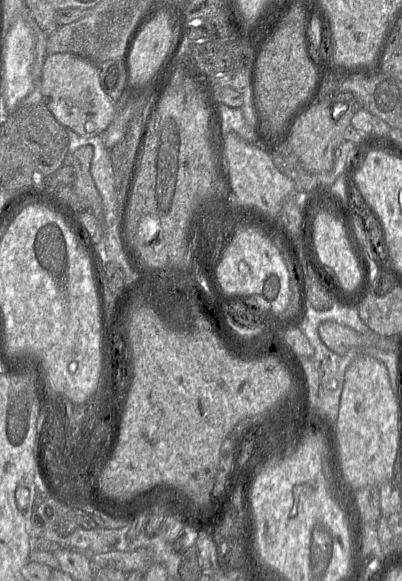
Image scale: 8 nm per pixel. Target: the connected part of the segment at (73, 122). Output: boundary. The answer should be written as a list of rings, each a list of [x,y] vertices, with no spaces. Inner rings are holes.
[[[73,53],[47,54],[40,79],[44,104],[55,119],[84,138],[103,134],[115,115],[115,104],[103,90],[97,65]]]

